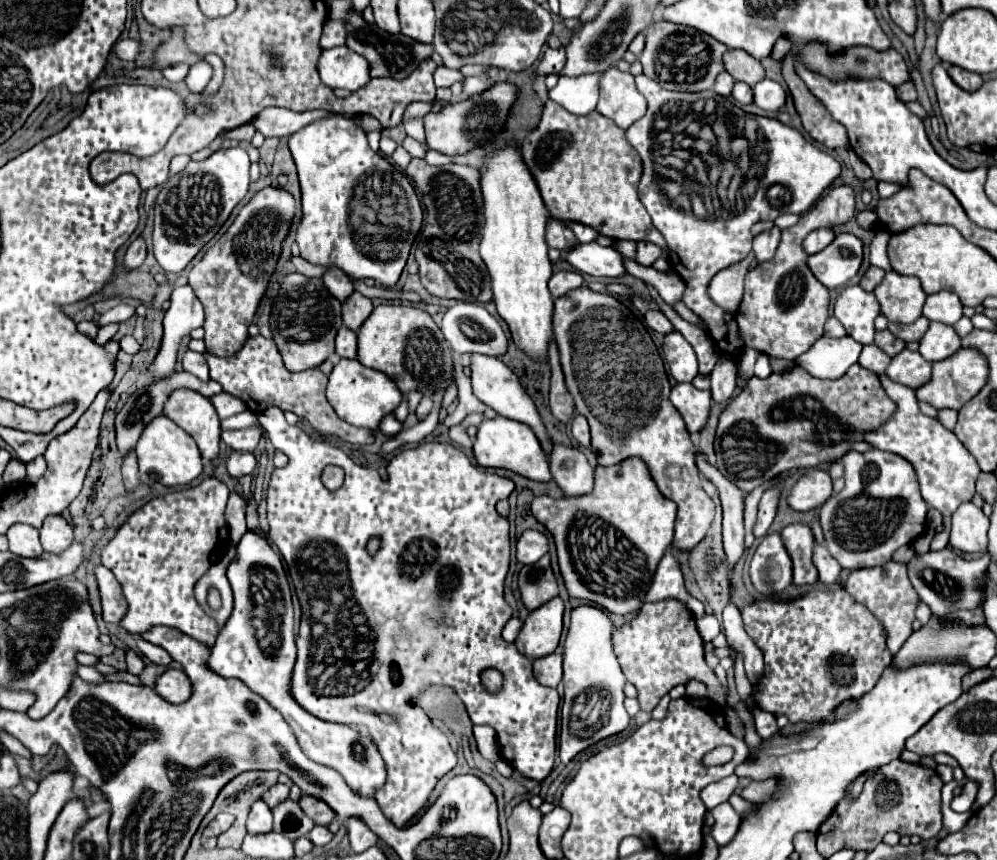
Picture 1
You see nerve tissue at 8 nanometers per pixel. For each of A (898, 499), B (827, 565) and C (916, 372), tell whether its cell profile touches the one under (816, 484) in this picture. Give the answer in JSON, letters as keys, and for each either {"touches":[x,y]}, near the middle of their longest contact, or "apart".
{"A":{"touches":[825,500]},"B":"apart","C":"apart"}

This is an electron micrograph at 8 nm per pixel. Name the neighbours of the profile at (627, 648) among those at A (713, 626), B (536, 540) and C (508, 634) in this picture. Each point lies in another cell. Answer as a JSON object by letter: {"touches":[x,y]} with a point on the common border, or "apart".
{"A":{"touches":[698,631]},"B":"apart","C":"apart"}

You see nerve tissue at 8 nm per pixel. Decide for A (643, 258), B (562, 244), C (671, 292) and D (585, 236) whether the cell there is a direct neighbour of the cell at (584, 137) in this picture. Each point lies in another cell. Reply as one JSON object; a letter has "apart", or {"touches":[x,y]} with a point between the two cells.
{"A":{"touches":[657,245]},"B":{"touches":[557,217]},"C":{"touches":[658,269]},"D":{"touches":[583,224]}}

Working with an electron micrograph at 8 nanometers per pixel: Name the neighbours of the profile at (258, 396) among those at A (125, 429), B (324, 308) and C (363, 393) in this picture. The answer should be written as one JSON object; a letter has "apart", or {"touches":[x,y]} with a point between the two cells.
{"A":{"touches":[218,382]},"B":{"touches":[284,364]},"C":{"touches":[337,414]}}

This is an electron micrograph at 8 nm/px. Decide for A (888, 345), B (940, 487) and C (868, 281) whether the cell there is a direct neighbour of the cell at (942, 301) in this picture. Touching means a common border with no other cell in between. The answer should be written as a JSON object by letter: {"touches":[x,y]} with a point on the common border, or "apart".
{"A":"apart","B":"apart","C":"apart"}

